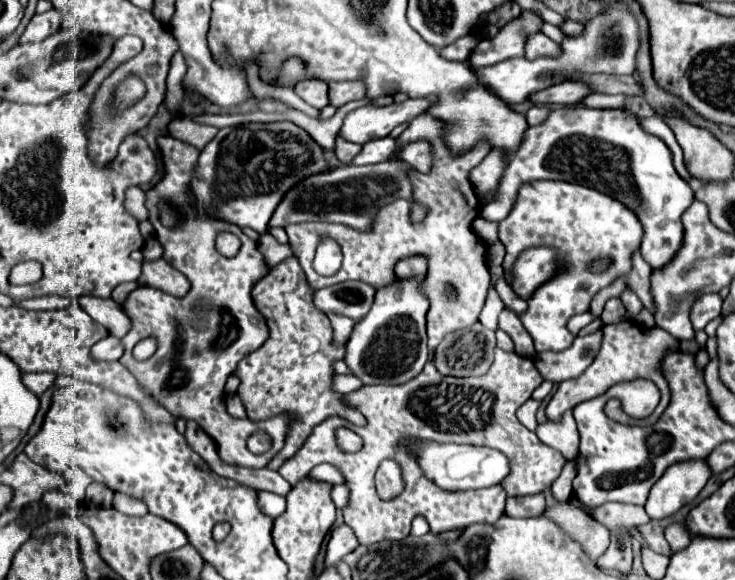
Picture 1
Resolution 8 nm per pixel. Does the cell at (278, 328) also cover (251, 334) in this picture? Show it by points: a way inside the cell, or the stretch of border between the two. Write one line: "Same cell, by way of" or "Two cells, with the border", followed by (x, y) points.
Two cells, with the border (234, 374), (237, 364), (245, 356), (260, 348), (269, 337), (266, 320), (259, 310), (255, 308), (251, 296), (253, 286), (267, 275)

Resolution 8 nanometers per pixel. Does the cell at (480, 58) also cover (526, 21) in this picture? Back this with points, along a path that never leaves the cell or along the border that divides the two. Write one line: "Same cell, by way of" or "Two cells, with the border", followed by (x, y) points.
Same cell, by way of (494, 57)

